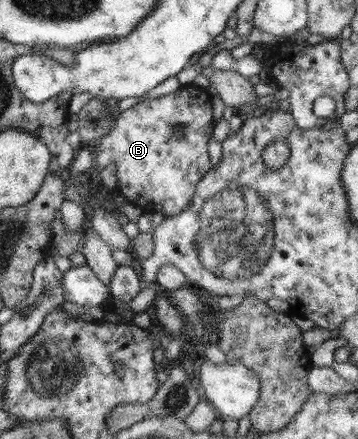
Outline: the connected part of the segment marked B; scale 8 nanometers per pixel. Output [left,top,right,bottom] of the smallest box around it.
[92,84,214,216]

